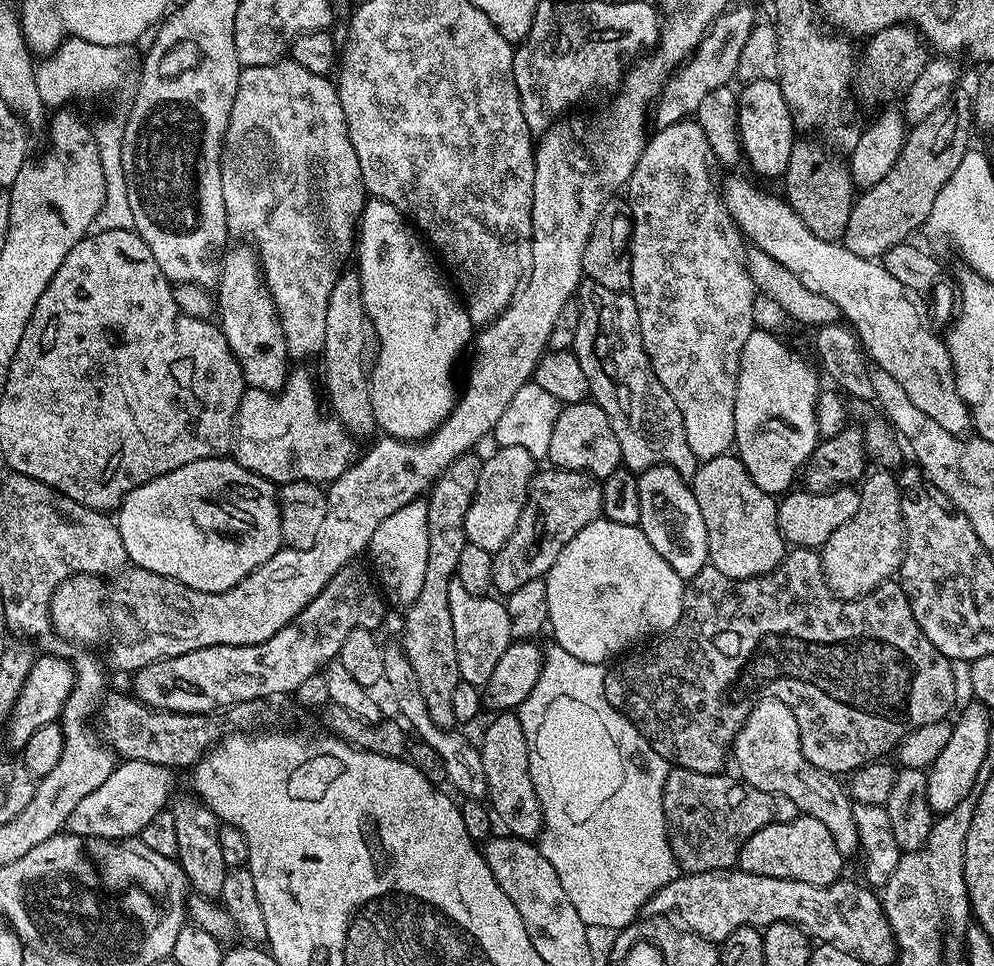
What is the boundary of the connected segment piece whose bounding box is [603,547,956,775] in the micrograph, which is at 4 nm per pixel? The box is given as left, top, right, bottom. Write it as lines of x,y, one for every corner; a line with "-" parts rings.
793,547
785,555
783,562
774,570
745,580
726,578
726,574
722,574
711,566
698,570
698,574
694,574
694,578
685,583
682,614
676,625
669,632
664,633
662,643
665,646
658,646
649,654
631,653
615,661
605,671
603,690
607,701
635,726
646,742
653,747
656,754
661,755
669,765
688,769
694,773
719,775
725,769
723,766
724,762
727,763
730,754
730,741
734,740
730,734
730,728
736,726
734,724
736,712
734,712
732,704
728,702
728,692
730,692
730,680
738,680
740,670
748,670
750,674
754,672
754,676
758,670
758,676
762,676
762,672
766,670
764,666
768,666
768,668
780,666
780,668
774,668
776,672
780,672
780,678
770,684
771,695
777,696
779,700
785,700
794,710
794,714
798,718
802,754
806,754
806,758
814,766
833,774
841,774
840,772
851,774
864,764
879,761
883,757
880,756
883,752
891,753
909,732
916,732
930,722
945,719
949,715
947,712
951,710
952,703
956,700
956,676
952,673
953,661
946,659
933,646
930,638
926,638
926,634
920,629
910,610
910,602
906,598
902,586
895,579
885,580
873,592
867,592
865,596
859,596
857,600
841,600
829,590
824,578
821,553
814,548

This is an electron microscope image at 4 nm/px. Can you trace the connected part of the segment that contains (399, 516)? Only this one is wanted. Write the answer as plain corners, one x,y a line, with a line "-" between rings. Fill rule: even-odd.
427,497
407,503
374,530
368,556
372,558
377,581
387,603
406,610
418,598
425,581
426,561
429,557
429,508

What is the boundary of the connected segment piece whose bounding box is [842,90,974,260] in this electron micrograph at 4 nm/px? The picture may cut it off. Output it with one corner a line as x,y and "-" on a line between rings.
963,90
938,106
938,110
934,110
934,114
930,114
925,121
911,125
902,154
898,154
898,162
894,162
890,174
886,174
878,186
865,188
857,195
850,222
846,222
842,241
844,247
867,260
876,260
885,256
892,247
905,243
911,232
923,229
942,187
970,150
968,142
973,128
974,100

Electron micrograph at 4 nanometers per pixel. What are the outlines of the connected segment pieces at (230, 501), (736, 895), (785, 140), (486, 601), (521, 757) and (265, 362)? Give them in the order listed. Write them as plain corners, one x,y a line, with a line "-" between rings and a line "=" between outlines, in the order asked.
213,458
190,462
186,466
178,466
178,470
170,470
170,474
162,474
142,486
138,486
138,490
130,490
128,497
120,504
115,521
118,530
121,531
128,559
135,567
145,568
154,574
162,574
166,578
182,582
199,592
225,592
230,590
238,582
242,582
242,578
246,578
254,569
267,562
274,553
281,551
284,544
282,526
280,525
280,502
277,485
273,484
271,480
246,470
232,458
=
734,867
681,874
669,879
662,890
645,899
648,901
644,908
648,916
673,916
687,931
713,942
723,942
742,926
763,930
774,922
790,922
809,934
815,933
816,896
818,889
810,882
759,876
=
749,80
741,88
738,92
737,126
746,164
748,162
760,176
783,177
790,162
790,150
798,139
798,129
792,123
792,112
786,106
786,98
782,98
779,83
775,80
=
453,578
448,586
450,594
450,614
454,626
454,646
458,650
458,670
461,680
483,686
490,678
498,658
506,654
514,637
510,630
510,614
507,603
492,600
491,595
472,596
462,582
=
515,711
499,713
493,720
484,732
484,741
478,744
488,787
486,800
507,835
532,842
544,827
544,811
532,789
526,734
522,734
522,722
=
247,242
237,243
224,253
218,285
218,327
224,331
230,350
242,366
245,385
249,388
278,393
288,380
290,357
284,331
274,306
274,298
264,284
260,257

